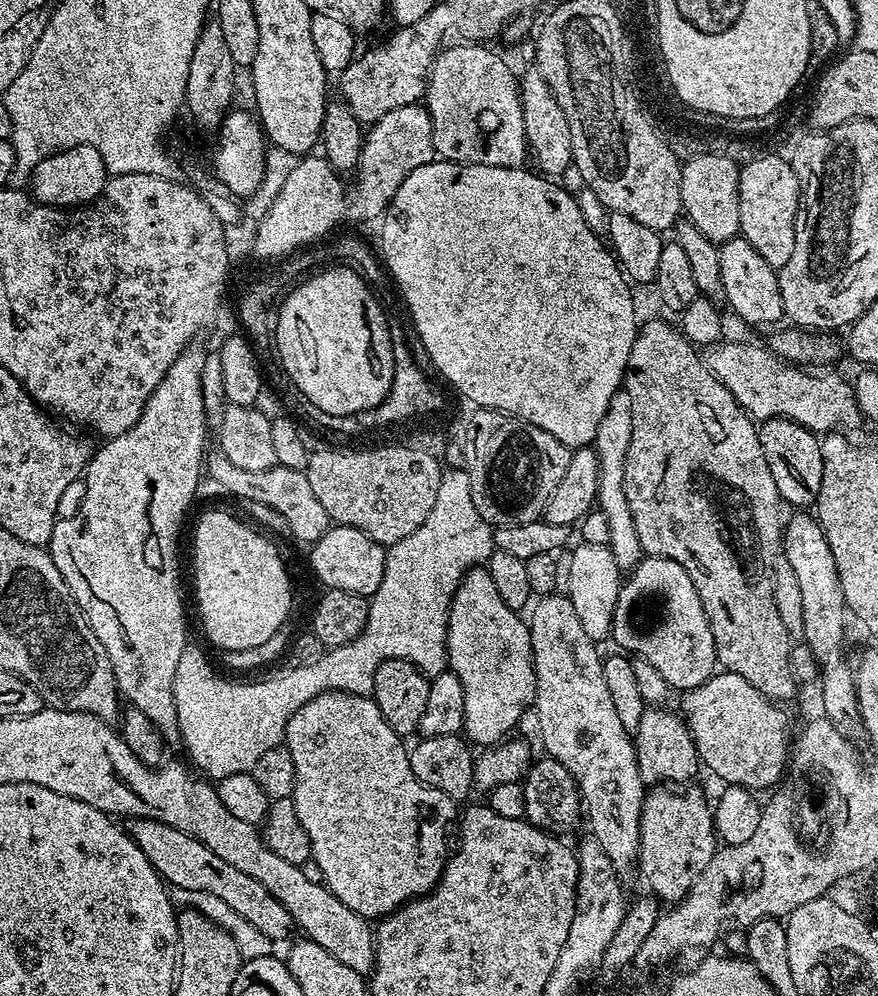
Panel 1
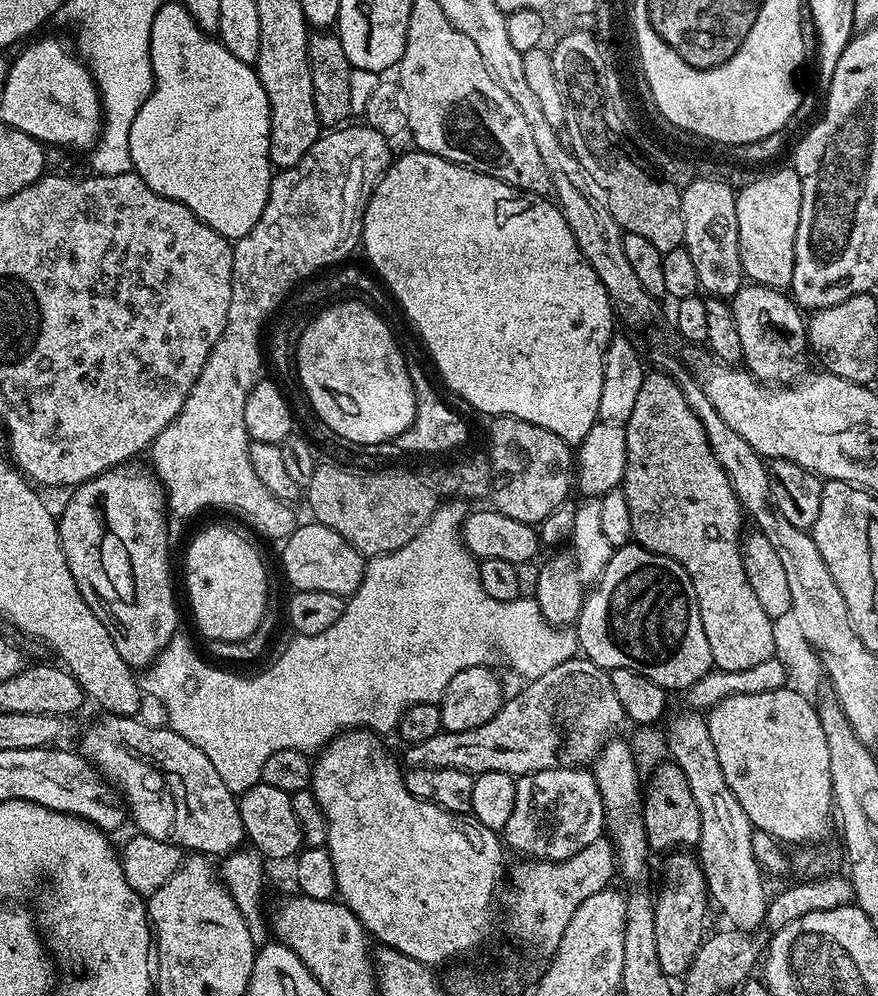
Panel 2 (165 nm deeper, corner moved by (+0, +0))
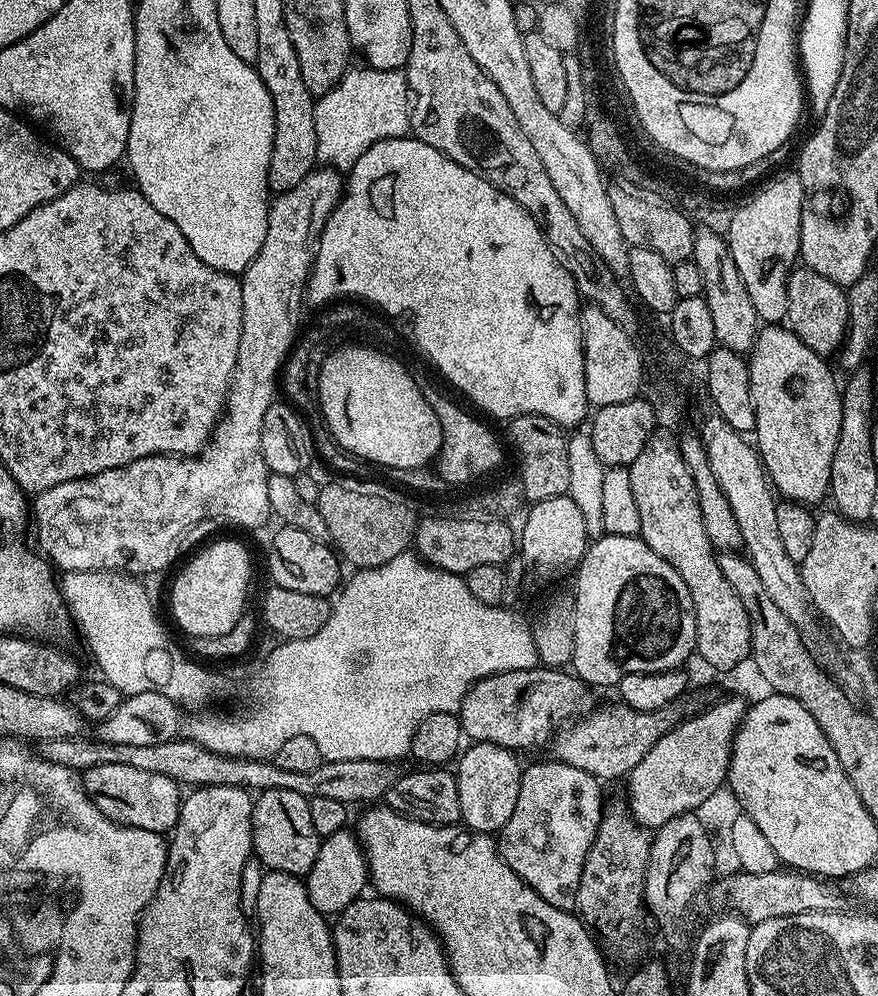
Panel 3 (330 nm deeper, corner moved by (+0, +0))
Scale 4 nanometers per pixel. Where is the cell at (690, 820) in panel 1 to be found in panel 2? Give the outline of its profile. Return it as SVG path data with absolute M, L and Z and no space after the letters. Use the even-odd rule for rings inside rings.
M676 850L663 857L664 885L654 896L654 943L658 949L658 966L662 966L670 978L683 977L706 937L704 915L708 912L708 904L710 908L708 887L699 859L688 855L692 854Z

